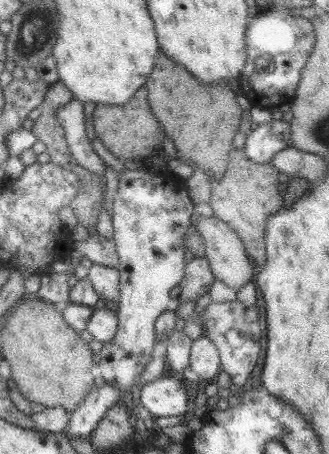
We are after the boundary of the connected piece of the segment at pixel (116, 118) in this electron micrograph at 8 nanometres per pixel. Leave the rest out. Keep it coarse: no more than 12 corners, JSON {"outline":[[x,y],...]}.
{"outline":[[141,86],[97,104],[95,137],[121,162],[156,155],[165,134]]}

